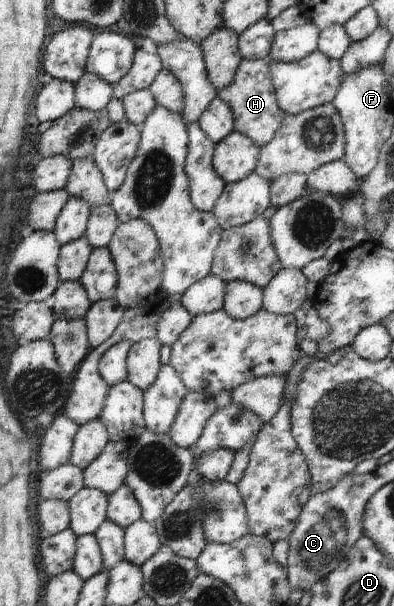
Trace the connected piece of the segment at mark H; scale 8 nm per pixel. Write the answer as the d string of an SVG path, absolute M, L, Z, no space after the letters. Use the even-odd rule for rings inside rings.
M240 59L238 70L234 74L232 84L217 92L217 97L222 99L232 110L234 131L249 136L259 147L269 143L284 120L285 112L278 106L276 92L270 76L270 66L266 59L246 60Z

